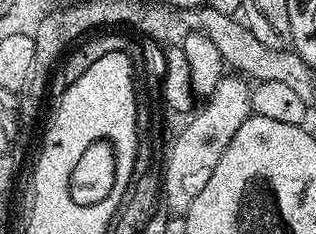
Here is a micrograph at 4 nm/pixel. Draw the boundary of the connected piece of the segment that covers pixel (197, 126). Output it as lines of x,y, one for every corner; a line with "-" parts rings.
225,76
221,80
218,88
214,88
214,92
207,95
206,102
208,102
208,106
202,107
201,110
199,107
185,121
189,122
181,128
180,135
172,142
172,147
170,145
167,147
162,159
162,198
164,194
173,215
187,215
190,204
194,204
198,192
202,192
202,188
206,188
206,184
210,181
210,176
214,176
214,168
218,168
218,160
222,160
222,152
226,152
226,148
230,148
230,140
234,140
234,132
238,132
238,128
242,128
242,124
247,118
251,118
253,115
252,91
249,83
241,77
234,77
236,78

